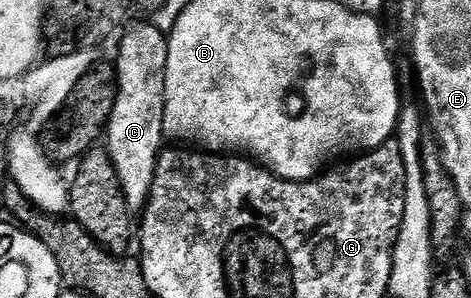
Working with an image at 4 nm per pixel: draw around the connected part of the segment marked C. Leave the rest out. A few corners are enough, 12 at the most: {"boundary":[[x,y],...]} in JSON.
{"boundary":[[151,21],[122,30],[105,138],[125,200],[149,200],[169,41]]}

